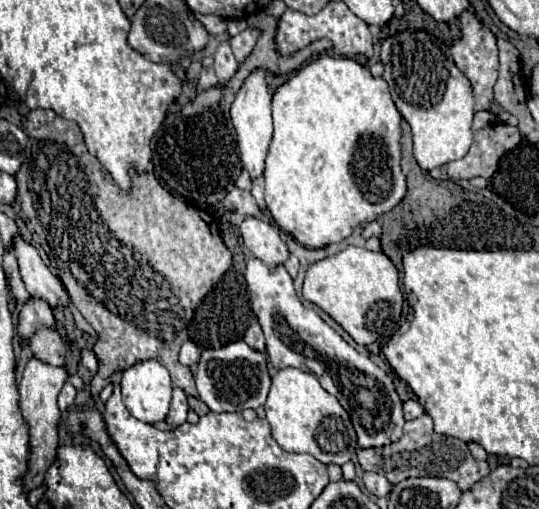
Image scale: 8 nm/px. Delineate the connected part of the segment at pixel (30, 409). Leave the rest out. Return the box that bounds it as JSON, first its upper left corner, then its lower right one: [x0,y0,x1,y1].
[18,359,85,493]

